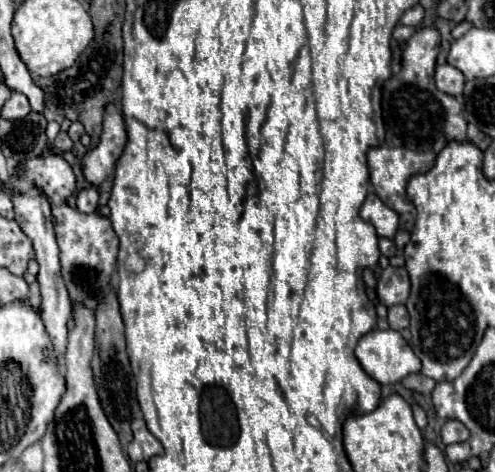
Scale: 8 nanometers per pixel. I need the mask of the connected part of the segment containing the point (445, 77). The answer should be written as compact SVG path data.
M441 64L435 68L435 84L441 92L447 92L451 96L459 96L465 86L465 76L453 68L451 64Z

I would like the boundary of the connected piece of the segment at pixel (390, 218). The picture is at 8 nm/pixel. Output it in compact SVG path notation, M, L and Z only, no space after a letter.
M367 194L363 206L361 206L361 212L359 216L373 224L375 230L377 230L377 236L381 238L393 238L395 232L397 232L397 224L399 224L399 216L397 212L393 212L391 208L387 208L377 194Z

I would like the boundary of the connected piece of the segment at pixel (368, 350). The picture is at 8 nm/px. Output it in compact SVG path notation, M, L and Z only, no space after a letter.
M371 330L355 348L361 368L379 384L395 384L405 376L421 370L421 360L415 356L407 340L397 330Z

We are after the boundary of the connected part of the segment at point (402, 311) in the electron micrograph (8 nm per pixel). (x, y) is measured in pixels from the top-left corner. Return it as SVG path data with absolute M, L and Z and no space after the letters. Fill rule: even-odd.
M397 304L397 306L391 306L389 308L389 314L387 314L387 320L389 320L389 326L391 328L397 328L397 330L403 330L409 326L409 312L403 304Z

